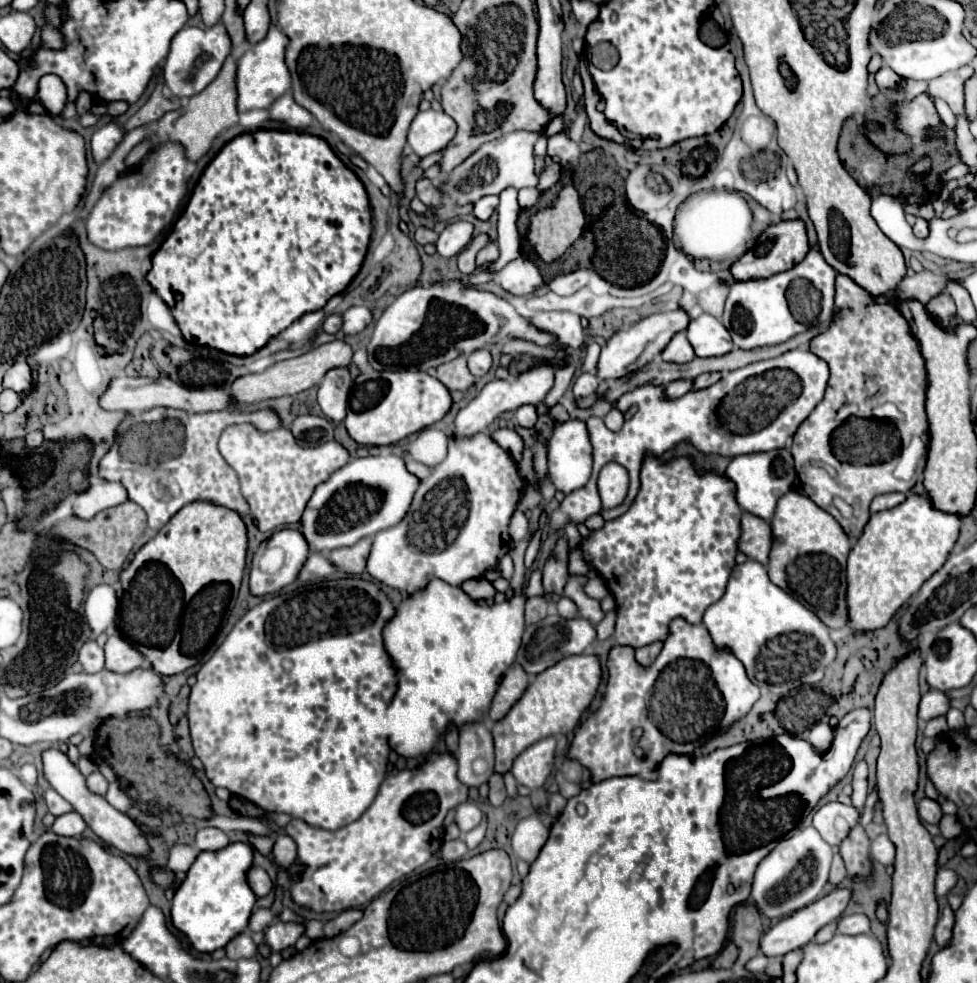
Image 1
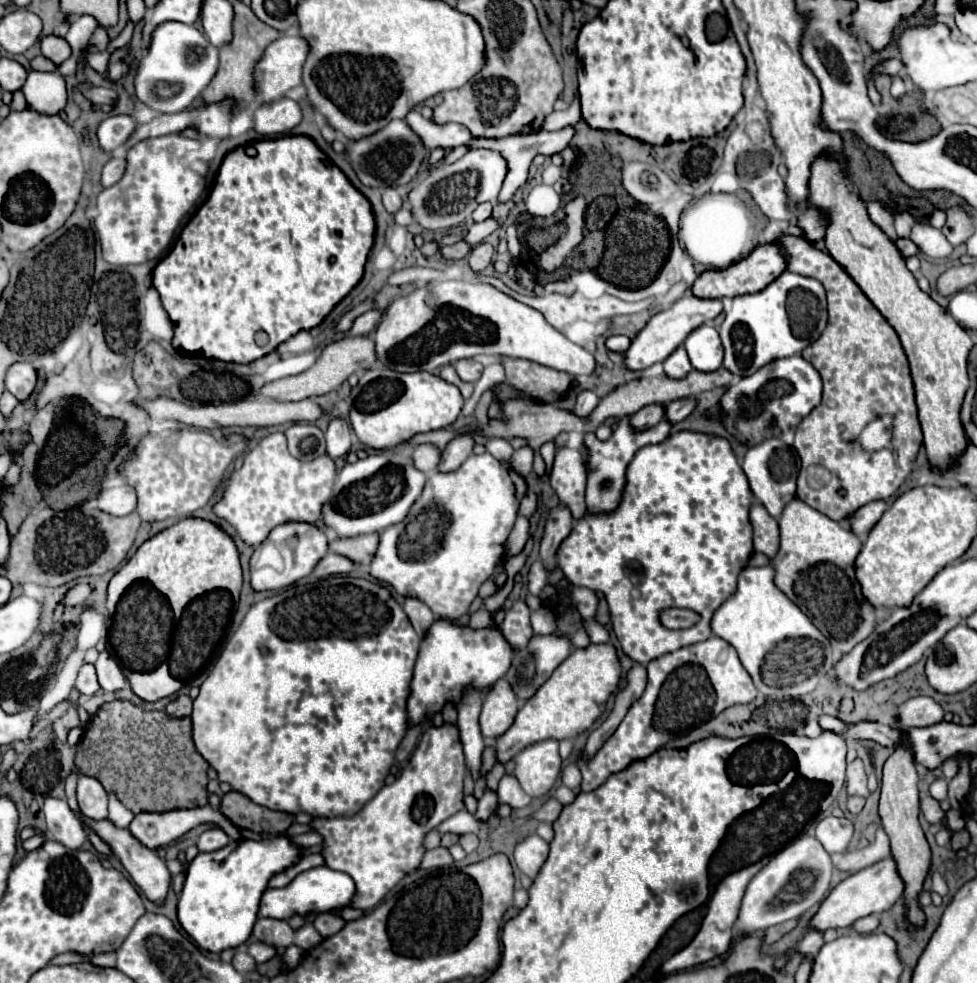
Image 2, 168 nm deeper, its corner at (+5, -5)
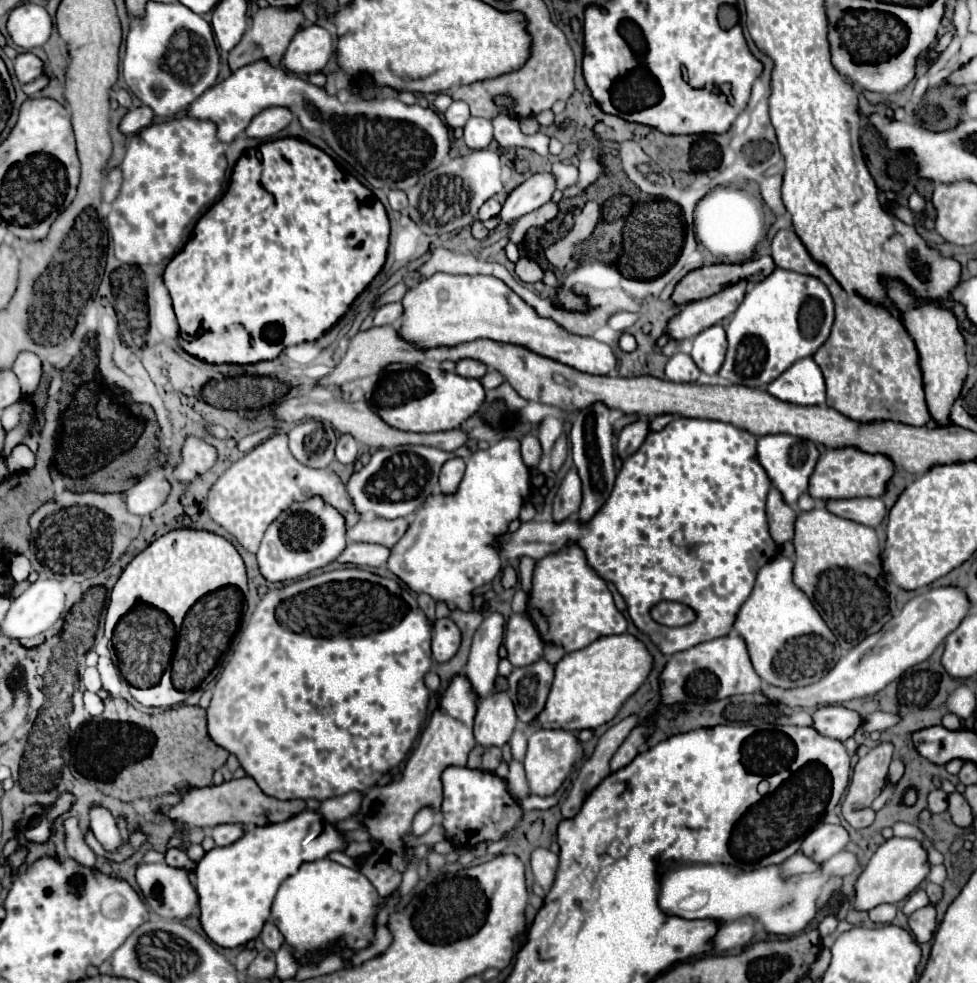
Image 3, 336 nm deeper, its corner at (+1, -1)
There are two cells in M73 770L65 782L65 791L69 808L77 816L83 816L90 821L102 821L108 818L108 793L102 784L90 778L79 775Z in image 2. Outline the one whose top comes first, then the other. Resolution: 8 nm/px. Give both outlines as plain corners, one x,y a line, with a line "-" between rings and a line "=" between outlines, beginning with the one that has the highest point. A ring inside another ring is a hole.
73,770
65,782
65,791
69,808
75,815
81,816
81,810
77,802
77,771
=
79,775
77,783
77,802
81,816
90,821
102,821
108,818
108,793
102,784
90,778

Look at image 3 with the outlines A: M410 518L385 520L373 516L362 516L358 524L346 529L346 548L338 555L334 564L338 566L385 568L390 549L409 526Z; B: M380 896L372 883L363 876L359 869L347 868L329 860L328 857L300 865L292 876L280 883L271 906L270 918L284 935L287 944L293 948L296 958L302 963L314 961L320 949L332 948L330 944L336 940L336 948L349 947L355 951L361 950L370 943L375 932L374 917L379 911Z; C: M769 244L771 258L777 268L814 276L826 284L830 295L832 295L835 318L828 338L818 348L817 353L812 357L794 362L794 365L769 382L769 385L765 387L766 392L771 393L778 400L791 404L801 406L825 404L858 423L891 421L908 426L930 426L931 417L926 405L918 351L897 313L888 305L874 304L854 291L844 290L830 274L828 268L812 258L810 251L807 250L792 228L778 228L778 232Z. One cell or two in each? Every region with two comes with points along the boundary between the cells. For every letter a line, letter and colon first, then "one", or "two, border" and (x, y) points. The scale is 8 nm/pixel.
A: two, border (348, 542), (351, 540), (379, 543), (389, 549)
B: one
C: two, border (810, 357), (820, 368), (824, 378), (825, 403)

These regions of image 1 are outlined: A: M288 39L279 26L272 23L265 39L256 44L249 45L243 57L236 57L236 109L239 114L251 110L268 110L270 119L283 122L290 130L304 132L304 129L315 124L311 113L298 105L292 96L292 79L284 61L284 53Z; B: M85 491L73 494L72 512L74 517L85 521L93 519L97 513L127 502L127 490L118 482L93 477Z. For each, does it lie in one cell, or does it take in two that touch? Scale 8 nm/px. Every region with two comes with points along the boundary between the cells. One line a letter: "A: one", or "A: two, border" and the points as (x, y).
A: two, border (290, 91), (285, 92), (268, 110)
B: one

